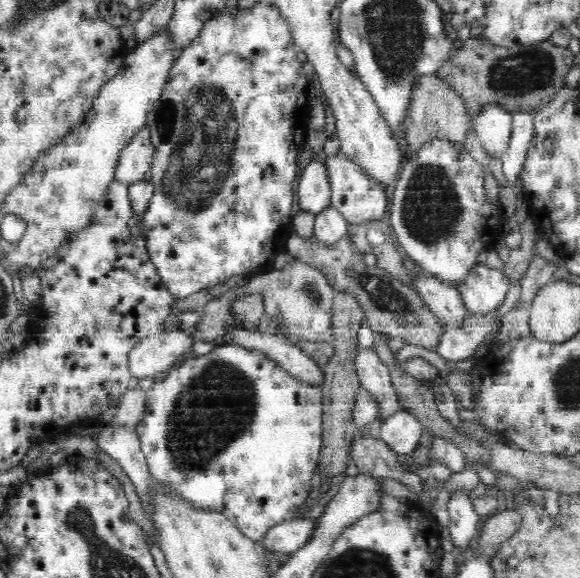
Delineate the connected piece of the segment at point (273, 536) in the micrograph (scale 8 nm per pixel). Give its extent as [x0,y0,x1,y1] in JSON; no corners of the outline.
[260,518,321,561]

